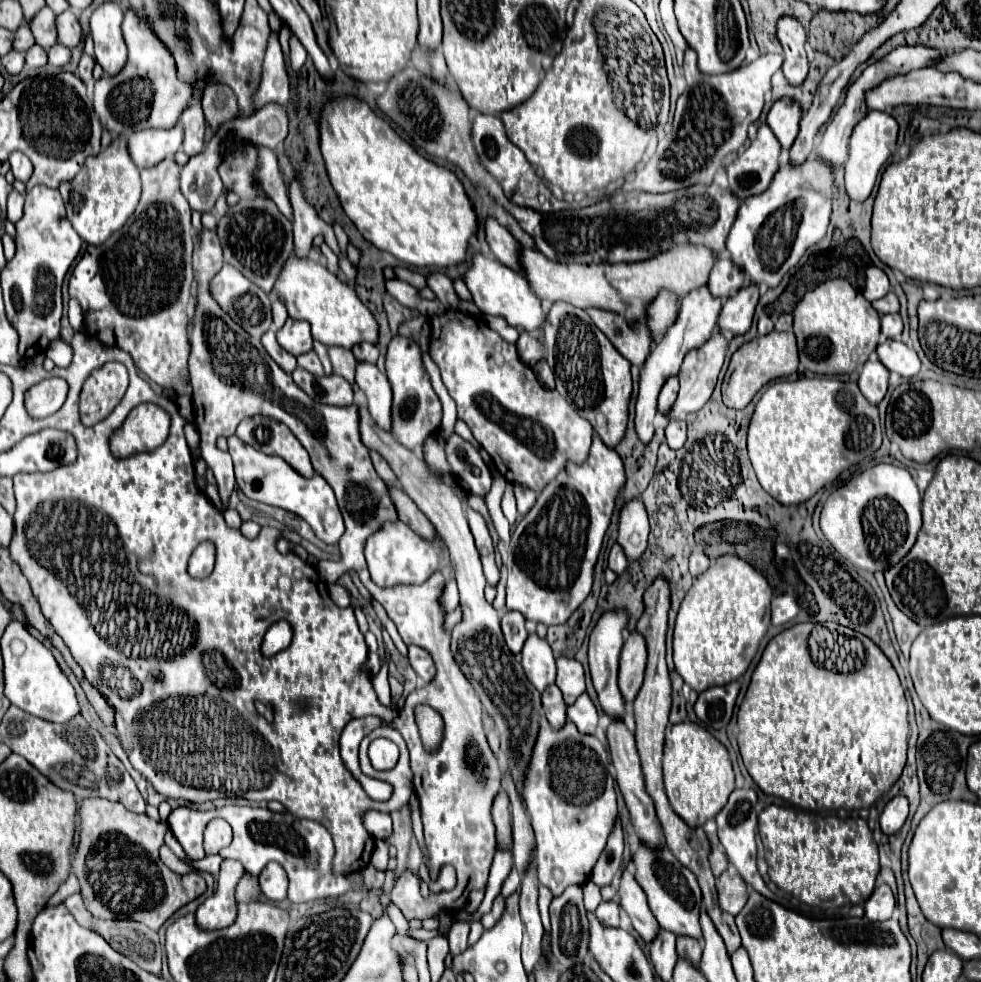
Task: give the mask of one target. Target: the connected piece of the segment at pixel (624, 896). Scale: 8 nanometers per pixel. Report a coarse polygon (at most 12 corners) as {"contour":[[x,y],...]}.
{"contour":[[628,870],[618,896],[632,926],[646,944],[662,928],[648,908],[644,890]]}

